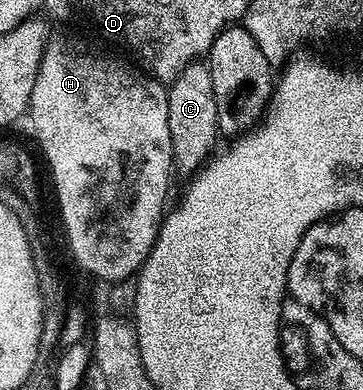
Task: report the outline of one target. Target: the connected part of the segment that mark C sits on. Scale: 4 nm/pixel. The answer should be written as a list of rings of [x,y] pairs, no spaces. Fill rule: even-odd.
[[[206,62],[190,64],[173,80],[166,92],[168,100],[168,127],[171,130],[173,167],[180,173],[197,173],[211,155],[210,147],[219,138],[217,98],[212,88],[212,74]]]

